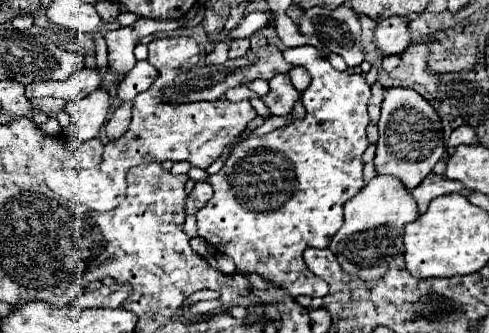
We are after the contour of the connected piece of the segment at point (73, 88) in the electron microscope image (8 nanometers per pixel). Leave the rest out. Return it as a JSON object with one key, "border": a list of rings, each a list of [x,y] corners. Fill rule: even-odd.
{"border":[[[80,68],[76,70],[68,80],[58,82],[58,80],[46,80],[46,82],[32,82],[26,86],[26,98],[42,98],[42,96],[54,96],[62,100],[80,100],[94,92],[100,86],[100,76],[98,70],[90,68]]]}

